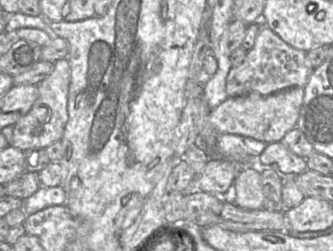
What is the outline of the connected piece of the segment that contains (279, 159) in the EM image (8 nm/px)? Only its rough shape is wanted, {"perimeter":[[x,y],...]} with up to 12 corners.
{"perimeter":[[282,142],[269,143],[258,162],[283,178],[308,169]]}

